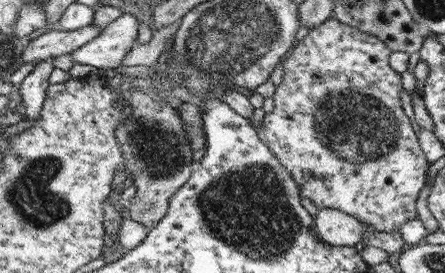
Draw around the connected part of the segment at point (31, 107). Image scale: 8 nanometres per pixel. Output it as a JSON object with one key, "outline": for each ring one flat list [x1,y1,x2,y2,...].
{"outline":[[52,60,37,64,32,72,20,83,20,98,24,113,30,120,40,120,40,112,46,100,46,89,49,87,49,76,54,66]]}

